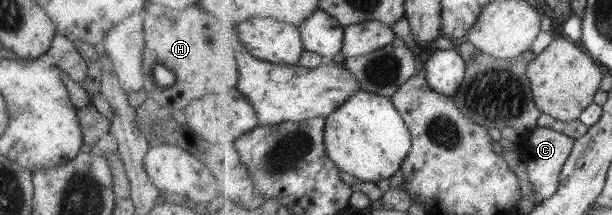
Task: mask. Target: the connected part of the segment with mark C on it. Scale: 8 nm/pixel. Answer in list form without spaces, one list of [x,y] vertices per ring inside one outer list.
[[[540,126],[534,131],[525,133],[518,141],[517,151],[527,166],[528,180],[541,199],[549,199],[559,191],[561,172],[574,148],[575,140],[572,137]]]

